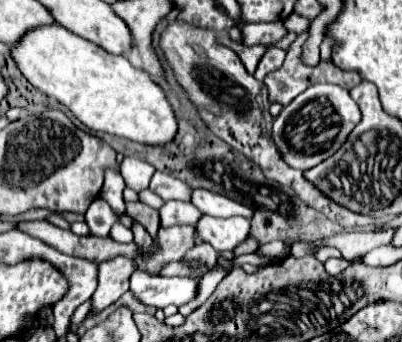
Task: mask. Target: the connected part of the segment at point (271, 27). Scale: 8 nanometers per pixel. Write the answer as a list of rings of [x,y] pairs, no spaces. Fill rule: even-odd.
[[[264,22],[264,24],[240,24],[240,30],[244,34],[244,44],[254,46],[254,44],[272,44],[280,40],[286,34],[284,22]]]

